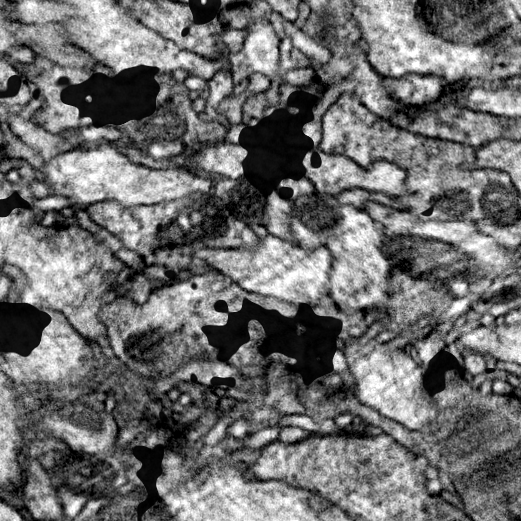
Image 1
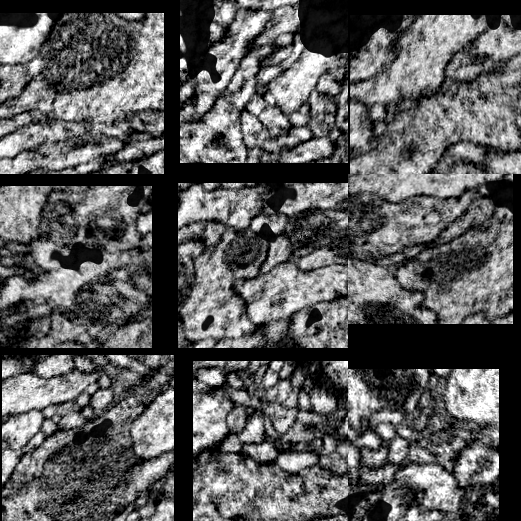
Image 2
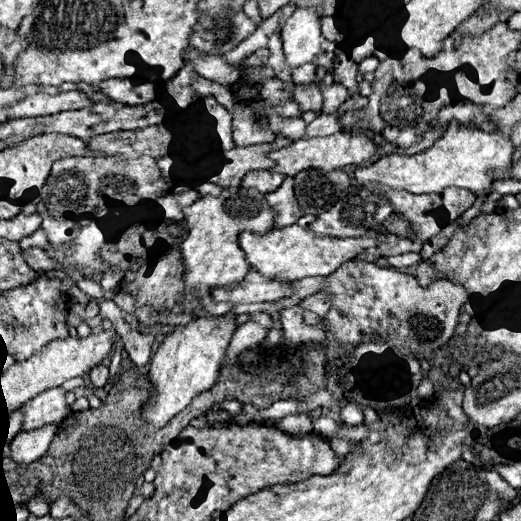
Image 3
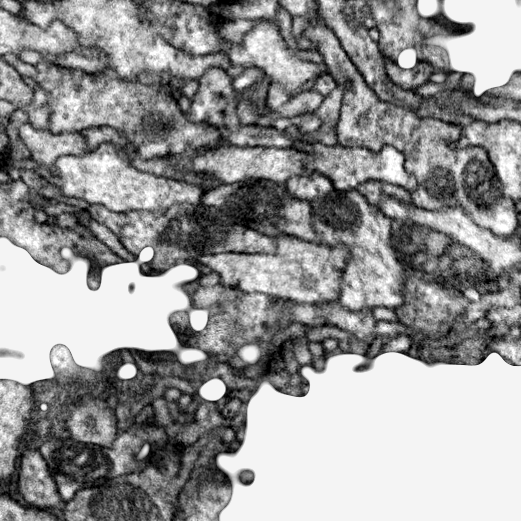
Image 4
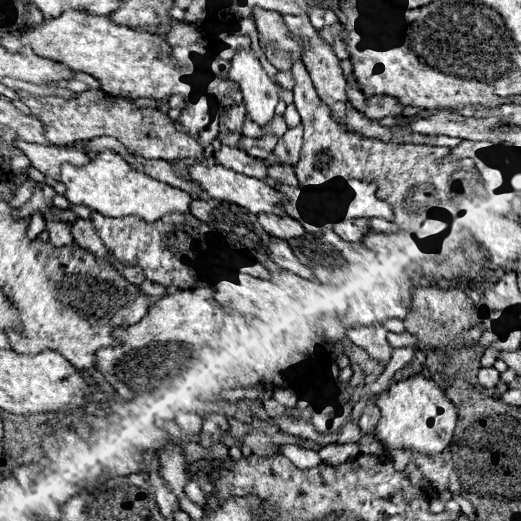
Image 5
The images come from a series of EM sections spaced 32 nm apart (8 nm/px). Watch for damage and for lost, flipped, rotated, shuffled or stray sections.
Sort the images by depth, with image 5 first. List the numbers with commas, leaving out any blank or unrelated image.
5, 2, 4, 1, 3

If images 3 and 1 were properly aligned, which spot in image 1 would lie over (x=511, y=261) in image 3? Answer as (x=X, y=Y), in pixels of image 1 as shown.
(x=52, y=282)

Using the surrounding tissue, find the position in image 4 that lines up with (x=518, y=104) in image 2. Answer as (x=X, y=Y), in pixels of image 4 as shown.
(x=48, y=95)

